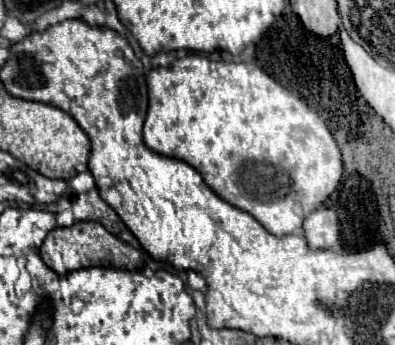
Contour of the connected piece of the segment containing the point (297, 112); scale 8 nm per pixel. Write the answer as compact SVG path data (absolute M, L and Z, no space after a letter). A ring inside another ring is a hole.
M187 55L177 59L171 69L151 69L147 85L149 113L143 127L145 145L155 153L181 159L195 167L221 199L253 215L269 233L277 237L295 233L301 229L307 213L319 209L337 189L343 175L343 161L327 123L301 97L285 89L261 67Z

